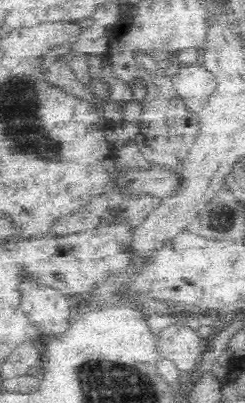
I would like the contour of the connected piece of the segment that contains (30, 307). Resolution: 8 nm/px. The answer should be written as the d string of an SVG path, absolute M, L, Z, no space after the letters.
M25 282L22 285L23 297L21 308L27 313L29 322L33 324L43 337L65 335L71 327L71 305L74 301L64 296L55 288Z

